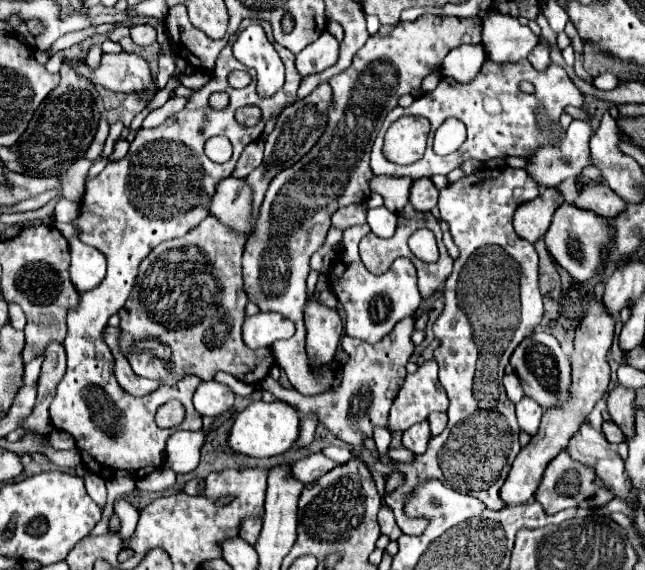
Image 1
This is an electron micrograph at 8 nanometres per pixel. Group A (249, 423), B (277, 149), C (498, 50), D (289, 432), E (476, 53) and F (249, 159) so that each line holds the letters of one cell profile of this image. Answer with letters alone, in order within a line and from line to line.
A D
B
C
E
F

